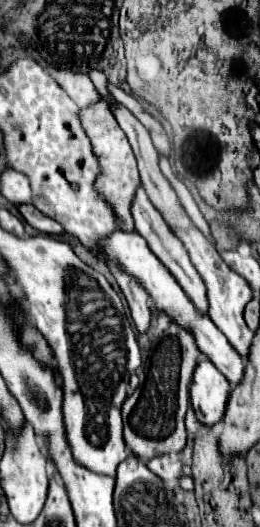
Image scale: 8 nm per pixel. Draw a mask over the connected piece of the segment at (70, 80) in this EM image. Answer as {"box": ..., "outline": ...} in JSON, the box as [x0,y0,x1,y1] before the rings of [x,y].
{"box":[39,63,101,107],"outline":[[[39,63],[39,65],[43,65],[45,71],[53,75],[53,79],[67,91],[67,95],[79,107],[87,107],[89,103],[101,99],[101,95],[97,93],[95,85],[87,75],[79,75],[75,71],[63,71],[63,67],[47,67],[47,63]]]}

